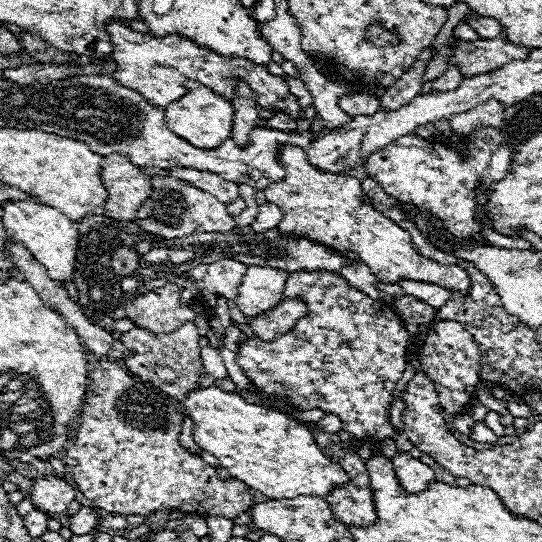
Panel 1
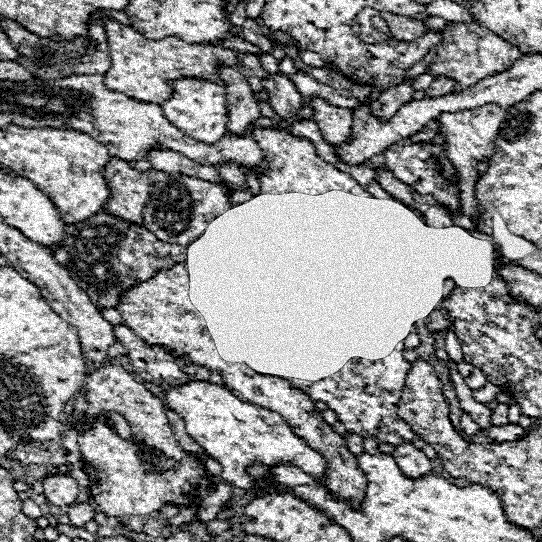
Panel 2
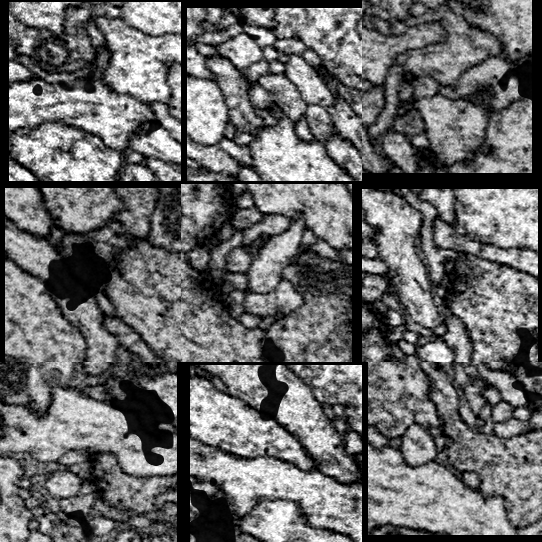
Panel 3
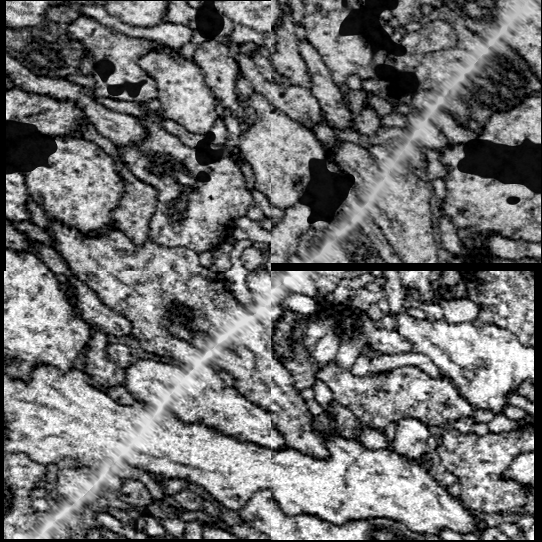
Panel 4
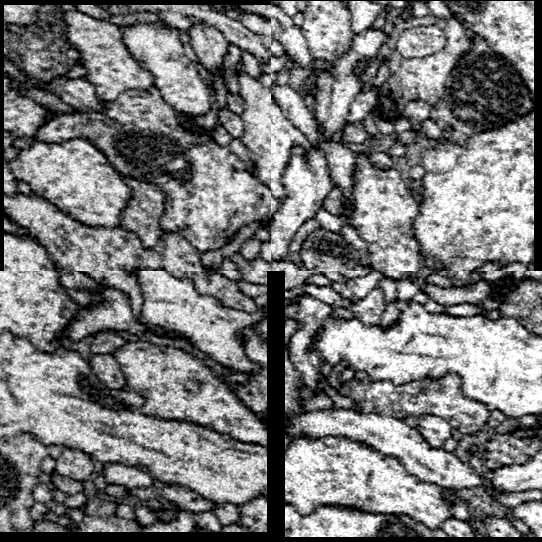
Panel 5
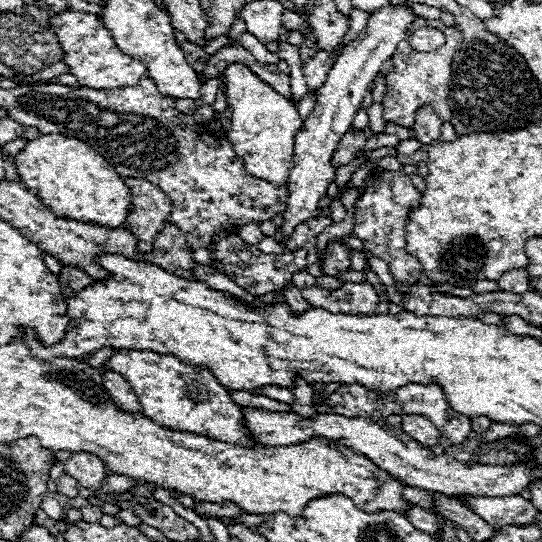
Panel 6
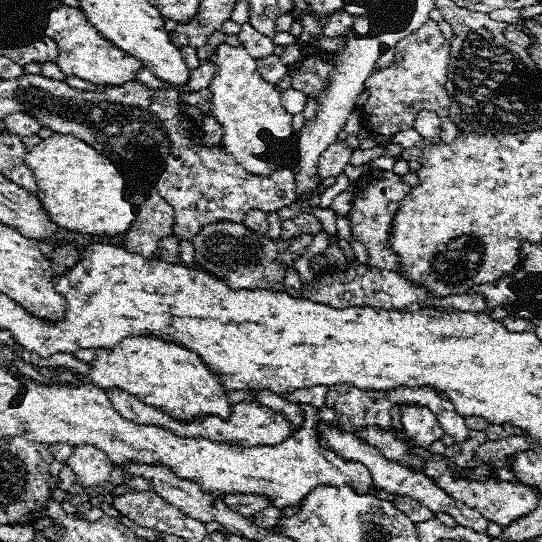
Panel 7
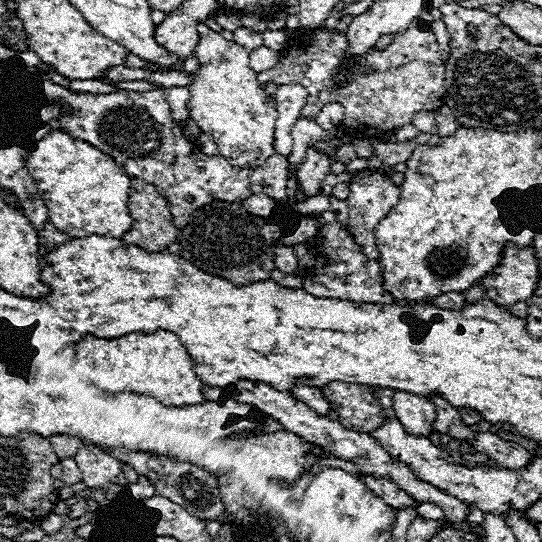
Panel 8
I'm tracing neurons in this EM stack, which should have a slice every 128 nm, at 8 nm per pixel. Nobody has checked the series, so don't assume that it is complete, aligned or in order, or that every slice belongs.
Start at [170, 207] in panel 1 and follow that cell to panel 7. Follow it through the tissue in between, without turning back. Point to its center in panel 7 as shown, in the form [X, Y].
[141, 129]

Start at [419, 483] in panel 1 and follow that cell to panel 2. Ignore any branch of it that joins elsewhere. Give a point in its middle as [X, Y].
[412, 462]

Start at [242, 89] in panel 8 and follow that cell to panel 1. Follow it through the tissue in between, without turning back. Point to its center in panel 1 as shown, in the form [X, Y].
[330, 208]

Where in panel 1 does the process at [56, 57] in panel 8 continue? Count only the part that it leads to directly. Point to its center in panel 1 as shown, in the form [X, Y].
[157, 68]

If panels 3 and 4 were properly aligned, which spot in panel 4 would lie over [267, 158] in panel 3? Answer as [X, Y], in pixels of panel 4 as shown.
[262, 156]

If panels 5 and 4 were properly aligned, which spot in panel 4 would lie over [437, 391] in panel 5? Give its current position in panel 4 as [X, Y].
[419, 389]

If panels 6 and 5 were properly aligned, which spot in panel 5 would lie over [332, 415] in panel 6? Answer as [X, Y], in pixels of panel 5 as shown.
[345, 409]

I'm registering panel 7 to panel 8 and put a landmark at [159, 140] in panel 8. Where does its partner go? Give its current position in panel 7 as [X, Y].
[164, 143]

